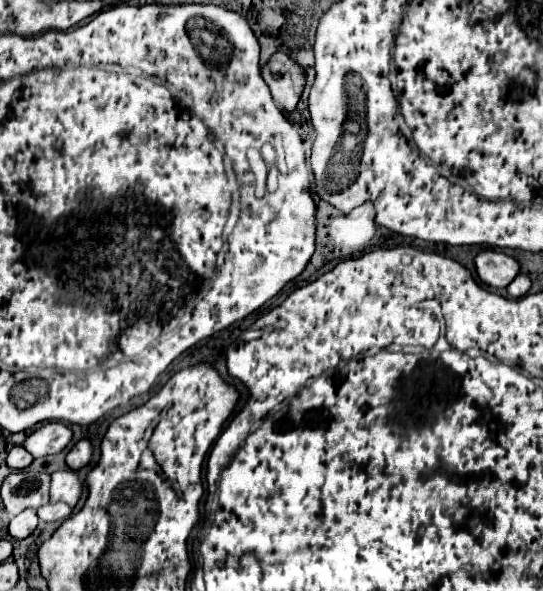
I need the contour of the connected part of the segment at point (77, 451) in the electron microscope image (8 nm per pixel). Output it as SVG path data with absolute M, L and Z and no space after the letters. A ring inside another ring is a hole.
M80 439L80 441L72 447L72 451L68 453L66 463L68 463L70 469L76 471L76 469L86 467L86 465L90 463L90 459L92 459L92 443L90 443L88 439Z

